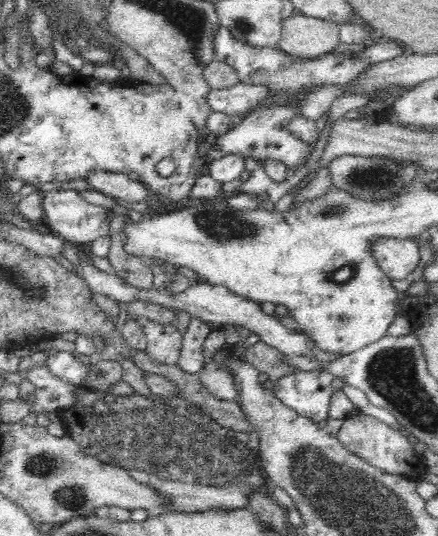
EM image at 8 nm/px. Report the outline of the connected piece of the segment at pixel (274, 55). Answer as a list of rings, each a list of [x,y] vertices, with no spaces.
[[[224,26],[214,28],[212,32],[212,43],[215,58],[226,62],[237,69],[241,83],[250,85],[261,85],[268,90],[268,98],[264,105],[248,114],[239,124],[231,128],[226,134],[218,135],[215,148],[220,148],[222,154],[235,153],[243,158],[254,158],[255,160],[278,160],[288,168],[305,165],[313,148],[301,137],[297,137],[291,129],[289,122],[303,116],[301,111],[301,98],[313,90],[323,89],[323,86],[336,86],[340,90],[347,90],[346,94],[365,95],[369,101],[377,100],[381,96],[391,96],[399,100],[403,94],[407,94],[412,86],[401,86],[395,83],[383,83],[364,94],[362,90],[354,90],[354,83],[359,82],[367,70],[371,70],[376,62],[361,60],[359,52],[333,52],[325,53],[318,57],[303,58],[294,57],[283,49],[275,47],[253,46],[251,43],[243,42],[233,36],[229,29]]]

